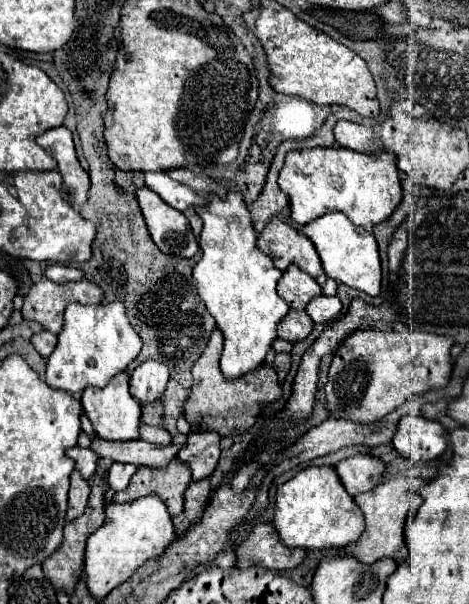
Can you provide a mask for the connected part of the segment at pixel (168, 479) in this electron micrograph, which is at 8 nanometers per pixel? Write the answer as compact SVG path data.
M178 457L170 461L170 465L156 469L156 467L140 467L130 485L124 491L114 495L116 503L128 503L144 495L158 495L172 517L180 515L184 509L184 491L192 483L192 473L188 465L184 465Z

